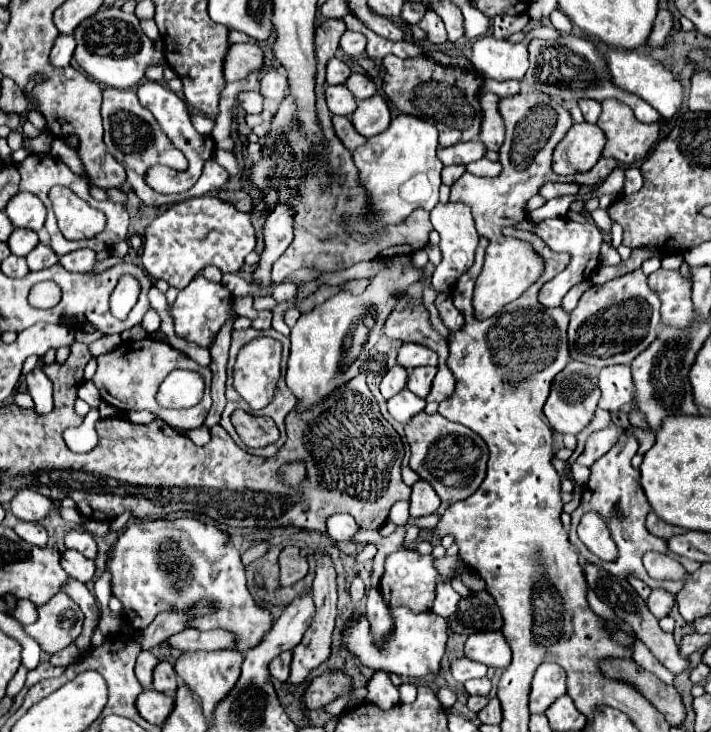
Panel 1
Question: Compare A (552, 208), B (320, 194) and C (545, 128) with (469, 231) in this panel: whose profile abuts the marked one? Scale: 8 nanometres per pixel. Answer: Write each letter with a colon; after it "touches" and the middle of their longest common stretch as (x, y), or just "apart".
A: apart
B: touches (430, 221)
C: touches (470, 213)

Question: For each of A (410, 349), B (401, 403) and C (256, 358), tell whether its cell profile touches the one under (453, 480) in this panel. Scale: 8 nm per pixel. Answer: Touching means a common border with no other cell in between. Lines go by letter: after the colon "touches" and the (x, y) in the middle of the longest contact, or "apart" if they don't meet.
A: apart
B: touches (413, 415)
C: apart

